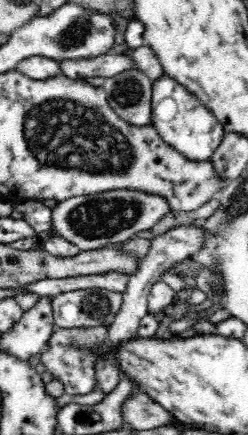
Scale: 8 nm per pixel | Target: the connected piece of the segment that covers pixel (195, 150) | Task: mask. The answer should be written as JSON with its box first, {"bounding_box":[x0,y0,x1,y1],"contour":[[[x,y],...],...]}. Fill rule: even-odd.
{"bounding_box":[151,82,225,161],"contour":[[[154,82],[151,105],[153,127],[165,144],[183,154],[188,160],[208,161],[218,149],[225,133],[222,125],[200,99],[188,92],[179,82]]]}

